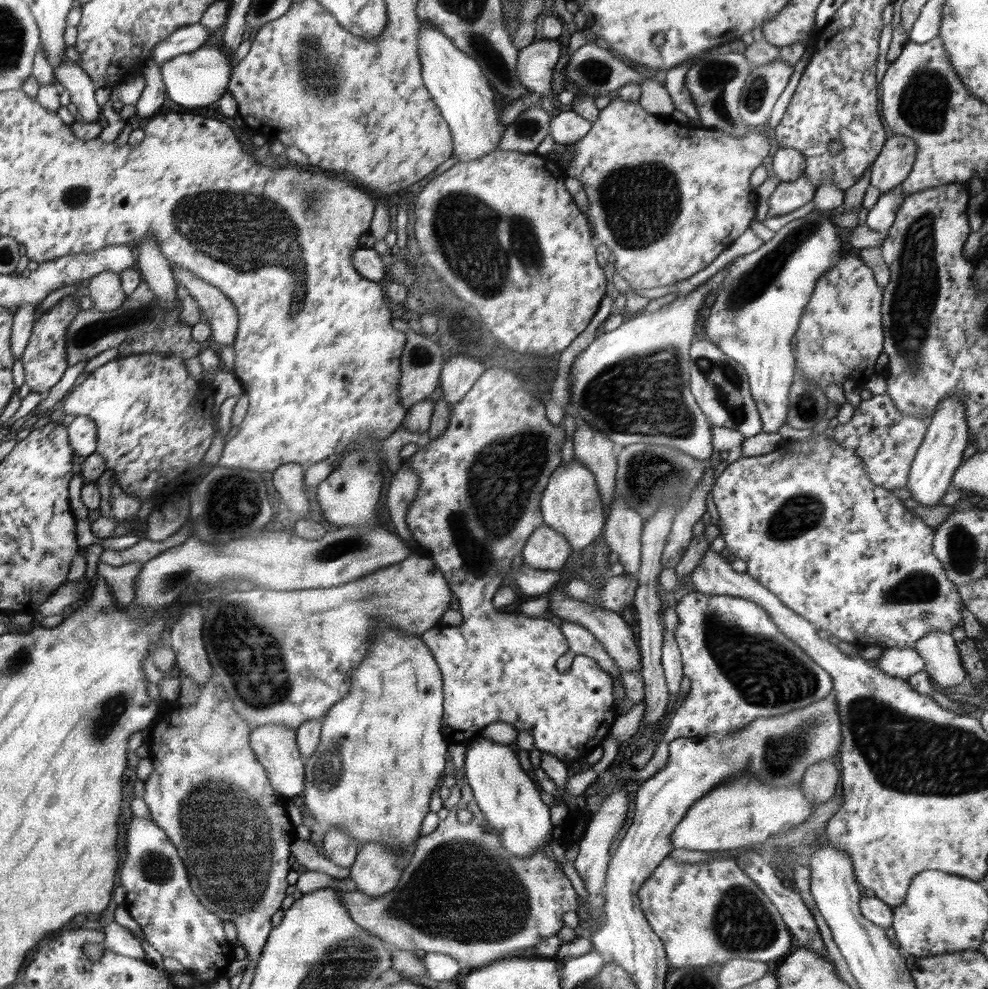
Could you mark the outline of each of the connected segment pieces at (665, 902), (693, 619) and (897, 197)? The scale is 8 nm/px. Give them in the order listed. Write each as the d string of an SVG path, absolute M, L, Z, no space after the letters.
M667 856L640 886L638 897L644 917L663 942L671 969L684 969L688 966L717 968L732 958L746 958L773 966L792 951L791 932L779 911L760 890L760 886L748 879L730 857L678 865Z
M700 591L684 594L676 602L675 611L678 625L675 629L675 640L679 646L683 674L690 680L690 691L681 707L670 711L670 722L662 740L657 745L649 762L642 769L635 769L626 785L629 800L627 818L618 831L609 849L609 856L614 852L626 836L626 830L634 818L634 800L637 788L646 779L652 777L668 763L668 744L678 737L717 736L719 733L735 732L760 717L773 717L788 713L794 709L808 706L828 695L832 691L832 677L822 667L818 666L798 645L788 639L770 619L768 611L756 603L728 595L710 595Z
M895 188L888 190L888 192L881 193L881 197L868 211L866 226L870 228L872 232L878 232L878 234L887 234L890 230L890 226L894 223L894 217L896 211L900 209L902 201L904 201L906 194L902 192L896 192Z

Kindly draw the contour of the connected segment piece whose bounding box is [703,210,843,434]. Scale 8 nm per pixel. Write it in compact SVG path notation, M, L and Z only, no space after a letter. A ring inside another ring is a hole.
M814 210L803 218L795 219L775 232L775 236L758 250L750 254L738 255L727 266L724 283L716 293L716 300L710 307L710 314L703 323L705 340L718 346L727 357L740 364L747 373L750 395L760 416L761 432L779 432L788 418L788 402L791 385L795 376L795 357L792 354L791 340L796 336L800 315L810 299L818 277L836 265L843 256L843 241L837 226L824 215Z

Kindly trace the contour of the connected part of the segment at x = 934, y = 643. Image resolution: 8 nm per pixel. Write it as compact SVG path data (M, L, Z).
M928 634L916 640L912 648L924 658L924 671L930 675L939 690L958 686L968 677L966 669L962 667L960 649L951 634Z

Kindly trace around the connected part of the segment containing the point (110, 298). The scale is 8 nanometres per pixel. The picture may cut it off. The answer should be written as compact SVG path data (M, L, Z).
M104 270L93 276L88 286L88 296L94 302L94 311L108 312L116 310L126 300L120 285L120 276L110 270Z

